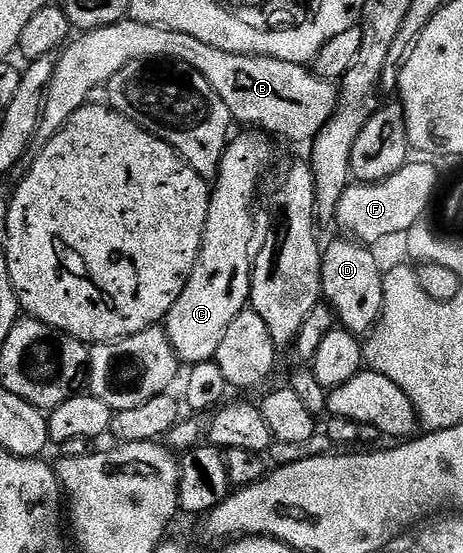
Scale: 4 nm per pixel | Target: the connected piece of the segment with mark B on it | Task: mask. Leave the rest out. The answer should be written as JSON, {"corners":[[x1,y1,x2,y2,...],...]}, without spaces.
{"corners":[[132,19,116,21,77,36,60,50,49,85,50,98,69,99,68,110,72,113,79,111,100,85,101,88,108,86,110,79,119,75,127,63,158,59,182,61,199,71,199,75,211,83,219,99,227,103,234,122,242,121,245,127,260,127,274,138,312,142,337,109,339,93,334,82,318,77,312,68,305,65,274,57,228,53,195,39,195,35,183,35,183,31,171,31,161,25,139,23]]}

